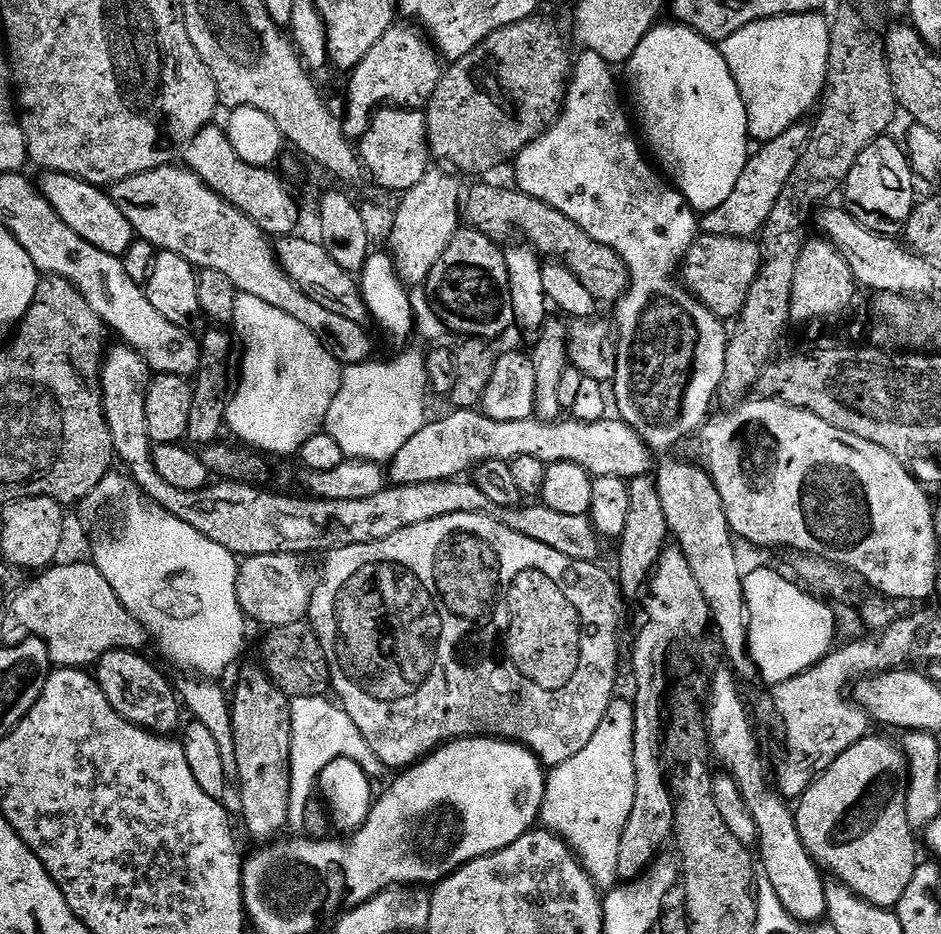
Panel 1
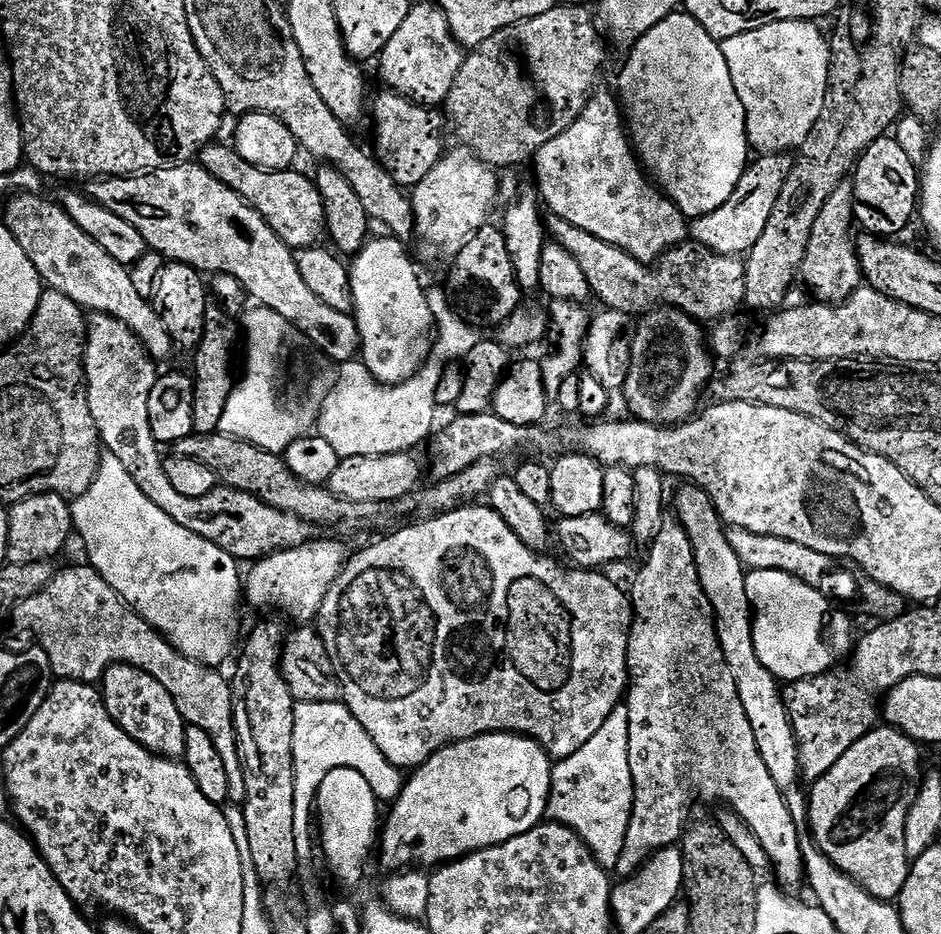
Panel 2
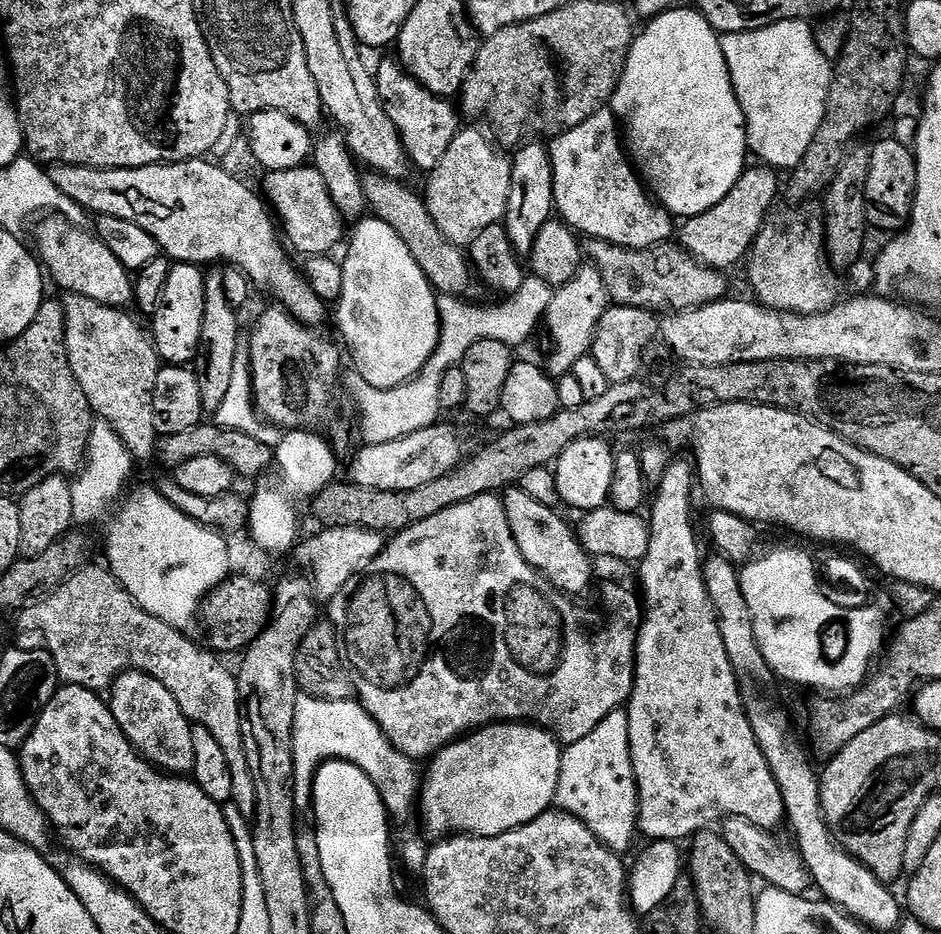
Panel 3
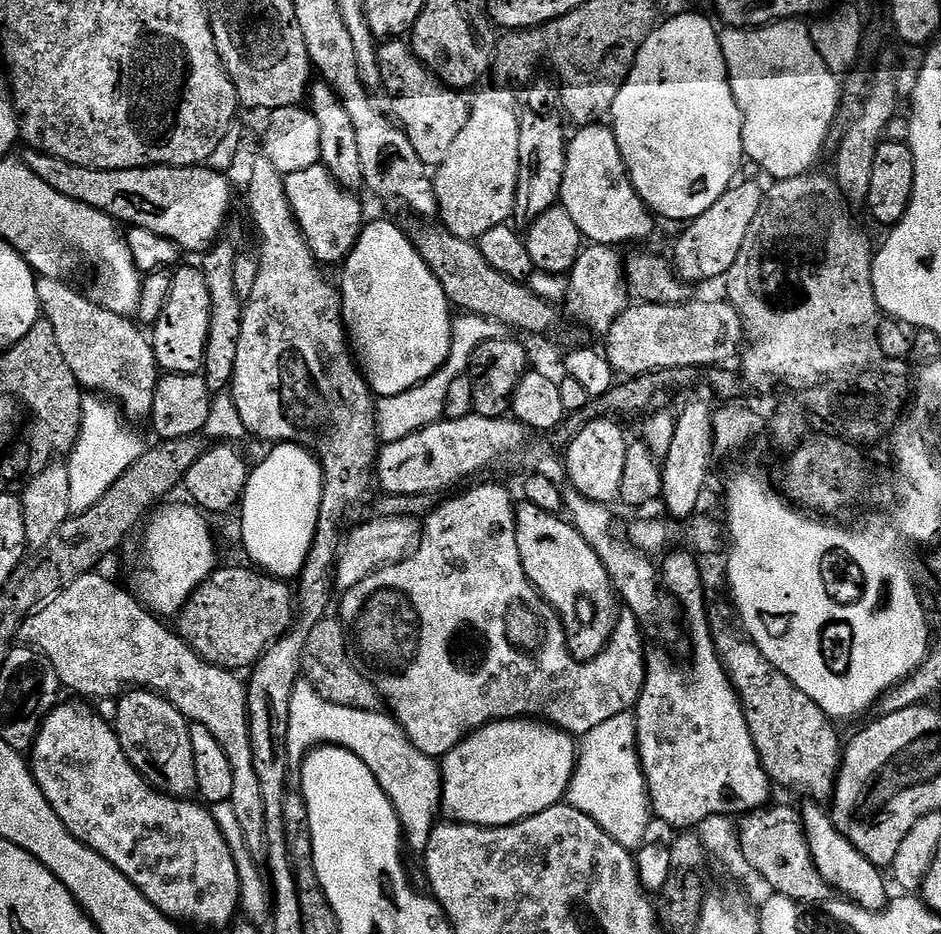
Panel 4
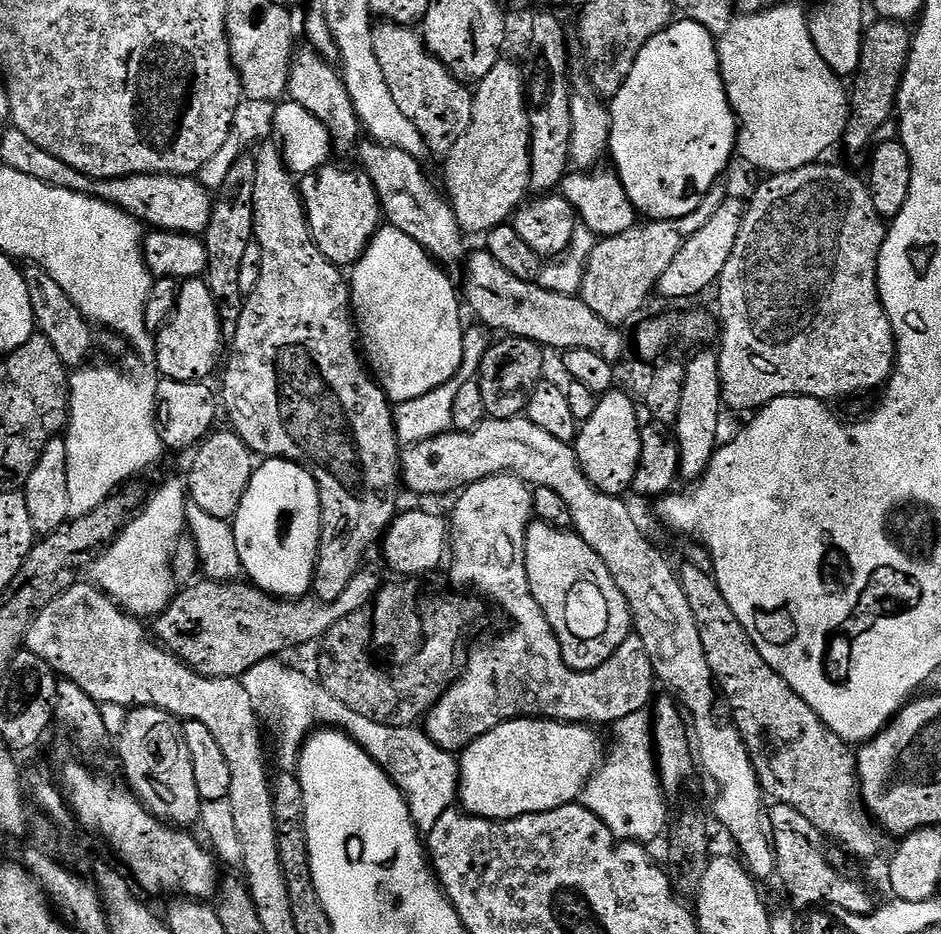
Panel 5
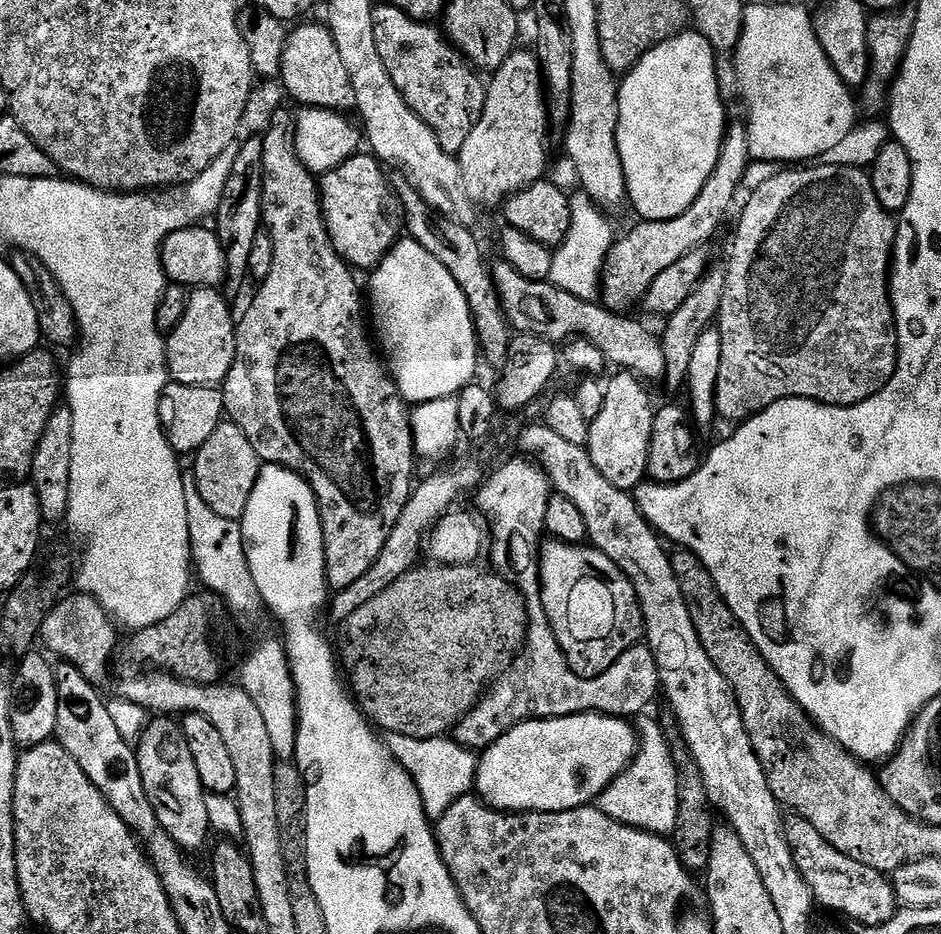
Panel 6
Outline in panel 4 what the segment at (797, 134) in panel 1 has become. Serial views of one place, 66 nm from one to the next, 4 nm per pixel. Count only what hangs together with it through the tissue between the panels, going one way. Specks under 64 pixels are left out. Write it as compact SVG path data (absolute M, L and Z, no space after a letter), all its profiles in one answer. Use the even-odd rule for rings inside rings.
M739 184L722 194L722 198L718 198L718 202L714 202L706 214L691 221L676 244L676 274L689 285L695 286L703 280L716 280L719 276L720 279L727 277L742 250L742 244L746 242L746 234L750 234L750 224L762 206L765 189L756 184Z

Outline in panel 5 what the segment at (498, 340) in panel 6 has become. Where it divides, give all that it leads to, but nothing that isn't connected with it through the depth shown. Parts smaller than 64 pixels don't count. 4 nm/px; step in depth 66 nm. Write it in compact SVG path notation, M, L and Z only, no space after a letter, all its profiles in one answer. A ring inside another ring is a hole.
M387 146L371 147L359 149L358 157L360 156L361 160L359 163L378 194L380 211L386 217L387 223L393 228L402 230L402 234L414 238L414 242L418 242L418 246L422 246L424 251L441 265L449 266L448 264L456 263L459 265L466 256L466 251L464 252L466 233L461 228L445 193L436 190L428 181L428 176L420 165L421 161L406 154L406 150Z

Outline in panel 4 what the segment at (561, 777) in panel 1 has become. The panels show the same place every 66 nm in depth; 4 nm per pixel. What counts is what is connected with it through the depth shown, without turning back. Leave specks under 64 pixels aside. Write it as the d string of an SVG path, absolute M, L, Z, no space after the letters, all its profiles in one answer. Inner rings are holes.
M623 712L602 722L602 726L594 726L594 730L587 732L579 741L576 768L568 784L566 800L606 830L618 846L629 850L644 847L649 839L648 827L654 824L654 817L648 802L644 771L640 769L636 718L632 712Z

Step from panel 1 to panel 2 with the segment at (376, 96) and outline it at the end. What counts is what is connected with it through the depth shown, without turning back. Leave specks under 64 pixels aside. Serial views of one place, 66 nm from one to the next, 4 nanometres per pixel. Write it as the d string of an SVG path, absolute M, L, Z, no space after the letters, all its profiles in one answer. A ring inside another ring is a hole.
M439 3L416 4L409 7L406 19L390 42L381 50L378 57L380 76L387 87L409 100L425 106L443 105L448 97L450 86L462 70L466 52L454 38L450 22Z

